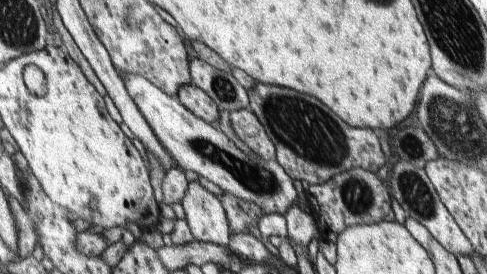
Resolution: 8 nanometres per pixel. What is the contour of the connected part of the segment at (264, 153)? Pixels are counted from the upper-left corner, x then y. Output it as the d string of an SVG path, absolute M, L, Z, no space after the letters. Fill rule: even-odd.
M248 109L230 111L230 126L236 132L236 136L242 140L244 146L248 146L260 158L267 161L276 161L277 154L263 123Z

